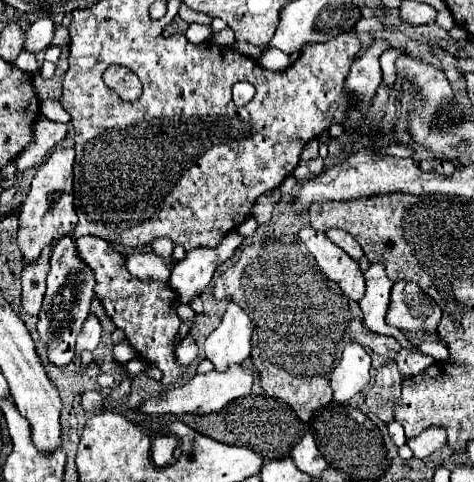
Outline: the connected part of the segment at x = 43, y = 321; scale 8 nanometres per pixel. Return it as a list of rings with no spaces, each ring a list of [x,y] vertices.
[[[65,236],[55,244],[49,266],[51,270],[47,274],[47,290],[39,312],[37,332],[39,340],[47,348],[47,360],[59,368],[65,368],[75,358],[75,338],[89,316],[89,304],[93,300],[95,280],[93,272],[79,260],[75,250],[75,240],[71,236]]]

